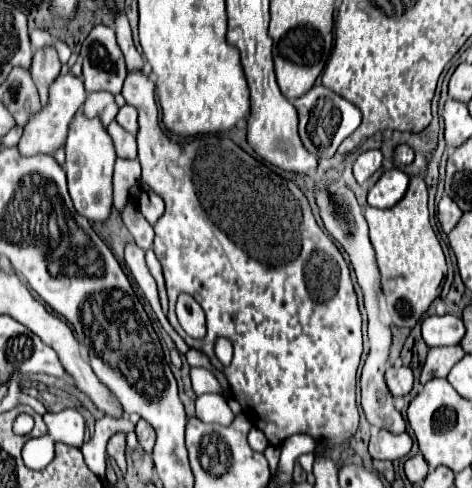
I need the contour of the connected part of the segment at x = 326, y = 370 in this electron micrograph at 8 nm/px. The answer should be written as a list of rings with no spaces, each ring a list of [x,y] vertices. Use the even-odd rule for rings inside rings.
[[[131,72],[121,94],[139,112],[137,144],[139,164],[143,168],[141,182],[165,202],[165,212],[155,224],[153,250],[165,274],[169,294],[167,318],[171,326],[183,332],[175,316],[175,302],[183,292],[193,296],[205,310],[207,336],[195,340],[185,334],[183,340],[189,348],[203,352],[225,374],[231,396],[241,404],[251,424],[267,436],[269,444],[279,446],[299,432],[329,444],[349,440],[359,426],[355,372],[363,344],[361,314],[347,262],[315,222],[311,206],[295,182],[281,178],[223,134],[197,136],[197,140],[185,144],[171,142],[159,126],[153,92],[155,84],[143,72]],[[219,336],[233,342],[233,360],[225,368],[213,354],[213,344]]]

